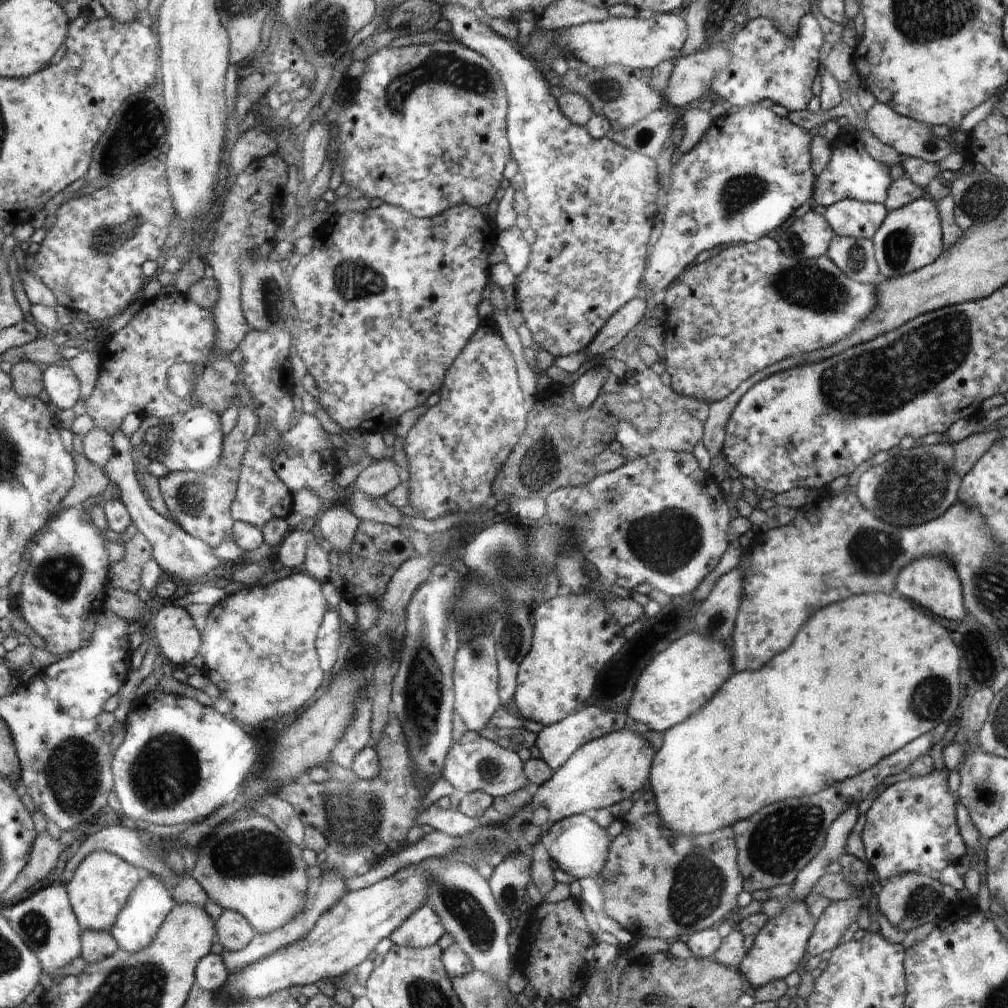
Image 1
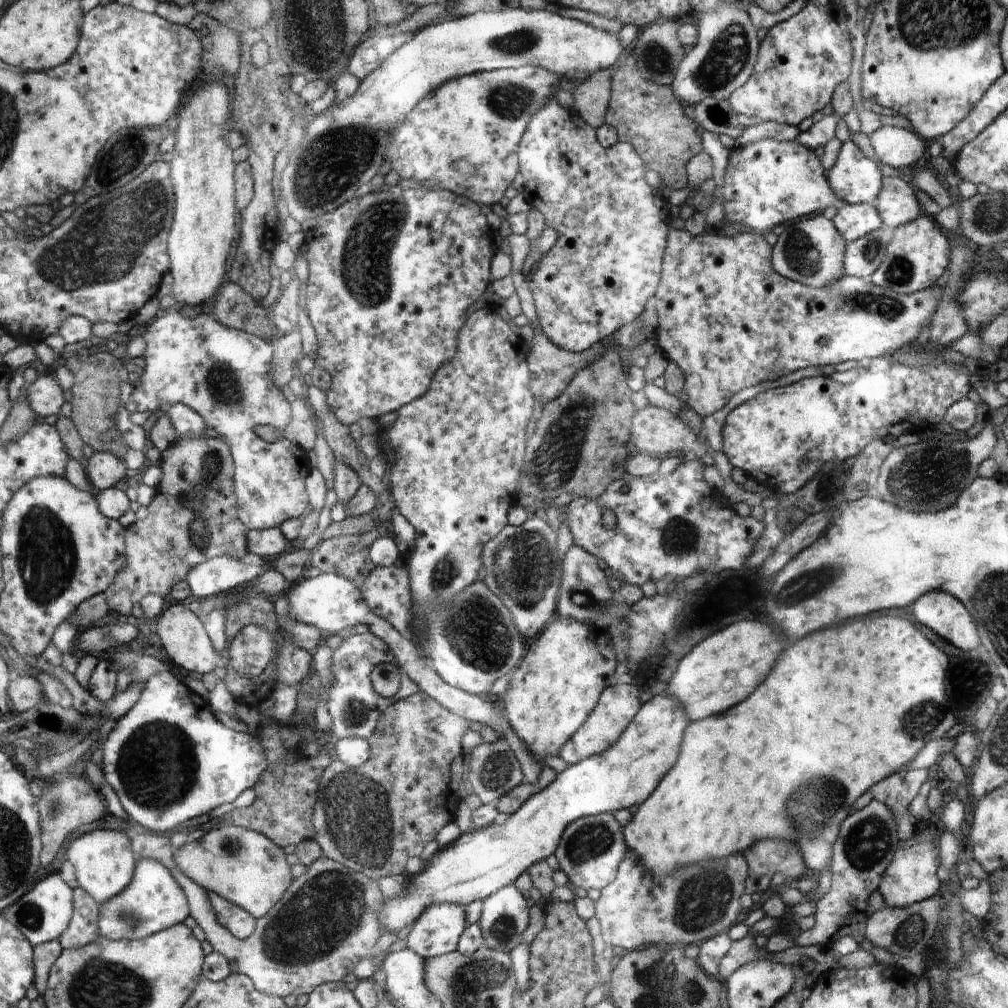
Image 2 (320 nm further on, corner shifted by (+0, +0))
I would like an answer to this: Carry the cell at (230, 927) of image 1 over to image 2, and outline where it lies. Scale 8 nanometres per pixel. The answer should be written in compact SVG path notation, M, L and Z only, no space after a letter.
M208 892L208 895L210 896L210 906L222 927L232 932L238 939L246 939L254 933L257 928L257 920L248 911L220 898L218 894Z

